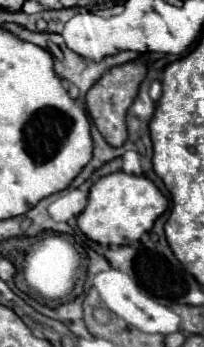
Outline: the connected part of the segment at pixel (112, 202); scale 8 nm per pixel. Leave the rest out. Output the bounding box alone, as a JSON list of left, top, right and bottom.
[78,171,168,247]

